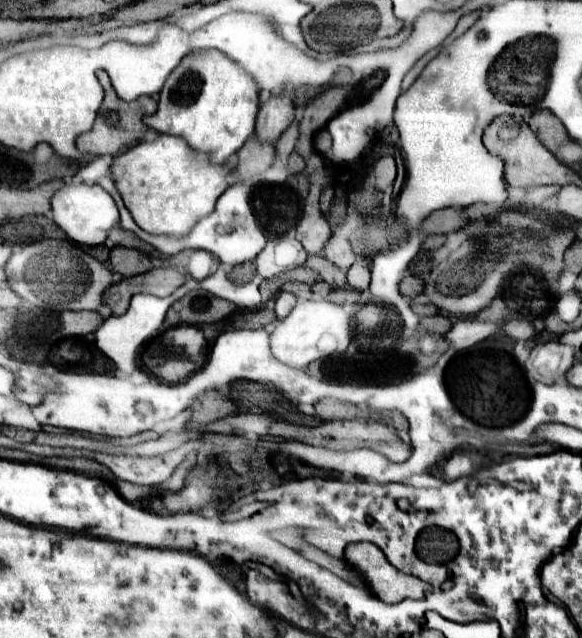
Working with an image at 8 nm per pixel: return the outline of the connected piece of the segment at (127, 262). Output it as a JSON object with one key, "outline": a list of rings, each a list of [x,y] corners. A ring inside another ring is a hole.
{"outline":[[[124,246],[112,248],[110,262],[112,262],[112,270],[120,272],[122,276],[136,276],[136,274],[152,270],[150,260],[142,252],[134,248],[124,248]]]}

